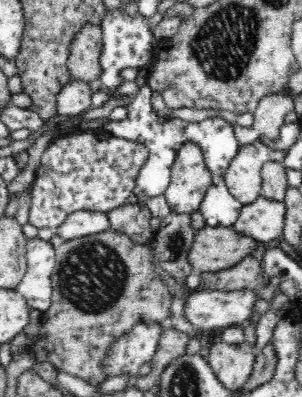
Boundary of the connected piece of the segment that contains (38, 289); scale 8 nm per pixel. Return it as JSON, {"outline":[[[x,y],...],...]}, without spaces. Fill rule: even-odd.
{"outline":[[[39,237],[28,239],[27,272],[16,291],[26,299],[29,308],[44,312],[51,305],[52,273],[56,264],[55,249],[50,241]]]}

